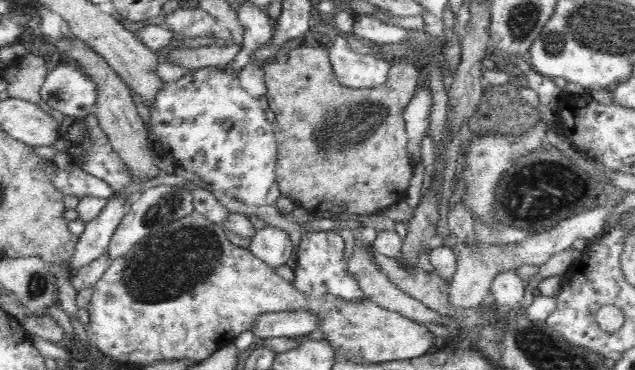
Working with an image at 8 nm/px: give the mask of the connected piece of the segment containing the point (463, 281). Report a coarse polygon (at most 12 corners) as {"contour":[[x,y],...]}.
{"contour":[[597,205],[550,232],[500,249],[459,243],[456,311],[489,299],[498,272],[541,266],[575,239],[604,235],[615,207]]}

